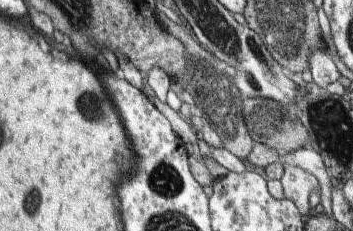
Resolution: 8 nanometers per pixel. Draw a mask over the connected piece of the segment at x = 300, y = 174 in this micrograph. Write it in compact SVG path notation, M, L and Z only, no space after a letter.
M284 164L284 176L281 178L285 199L293 200L298 210L307 214L310 207L309 196L312 192L320 195L321 185L311 169Z

